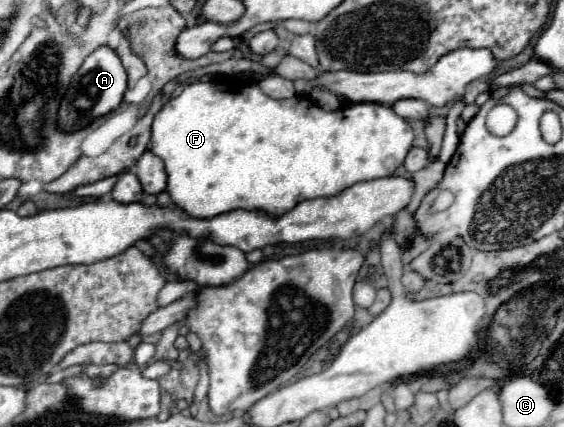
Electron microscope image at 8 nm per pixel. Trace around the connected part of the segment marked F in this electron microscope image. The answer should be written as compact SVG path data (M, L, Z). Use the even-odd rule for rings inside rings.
M197 81L169 99L155 115L151 143L151 151L165 163L171 201L193 217L213 217L213 213L225 213L225 209L237 209L237 205L285 213L305 197L331 197L359 181L391 177L413 145L413 129L389 105L353 103L337 111L325 111L309 97L273 99L261 93L257 85L223 91L221 85Z

